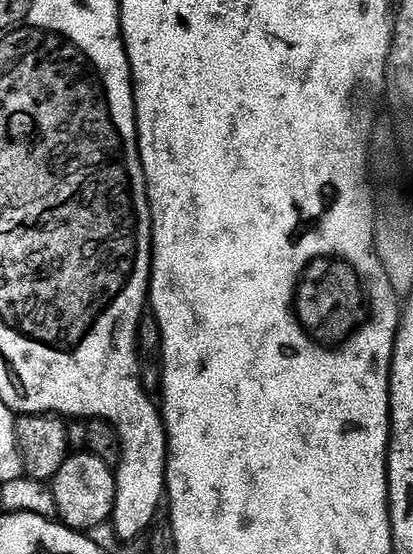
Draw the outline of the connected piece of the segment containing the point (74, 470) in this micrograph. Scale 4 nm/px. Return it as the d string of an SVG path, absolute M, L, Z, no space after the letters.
M73 452L64 460L58 475L52 478L50 488L58 507L59 520L69 529L89 531L110 521L118 496L118 477L113 469L106 467L106 463L102 463L102 459L93 453L79 452Z

